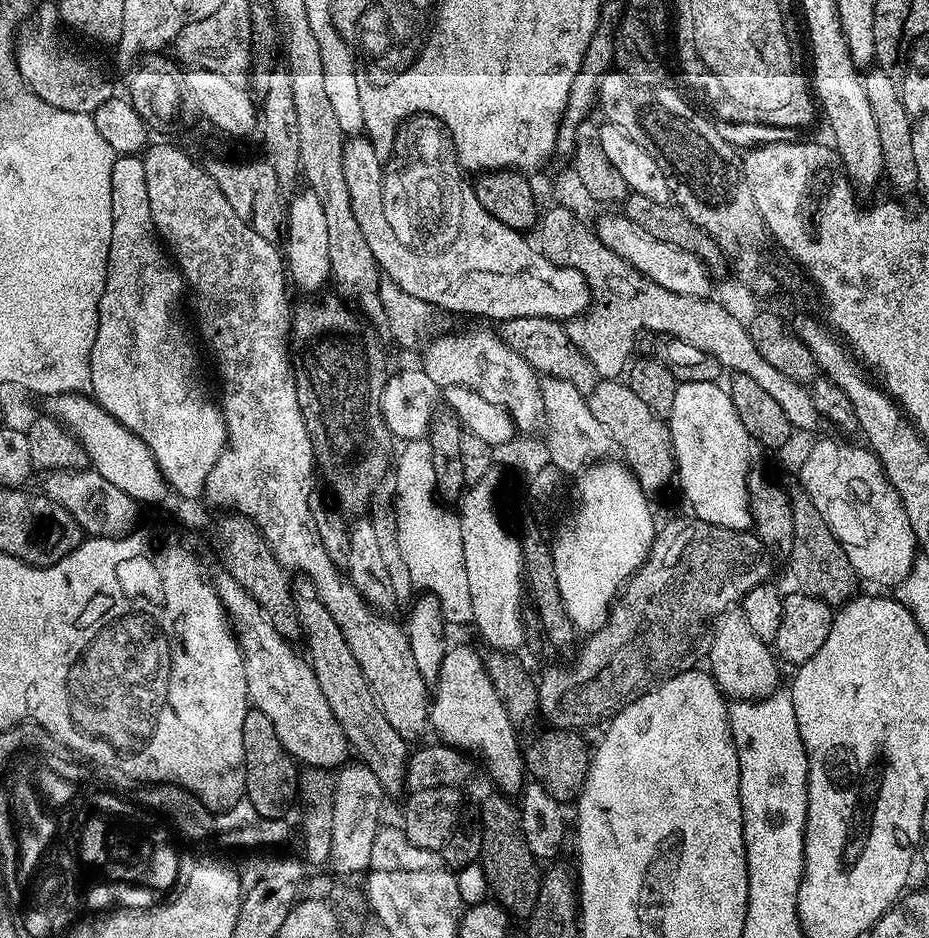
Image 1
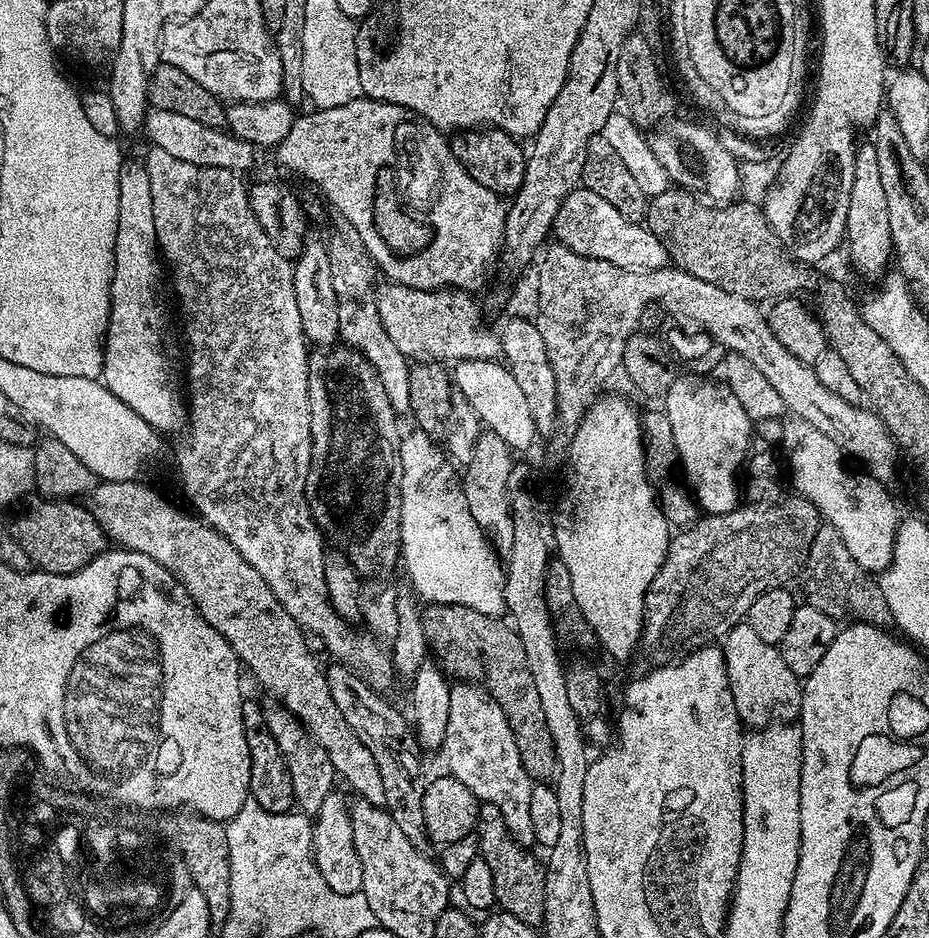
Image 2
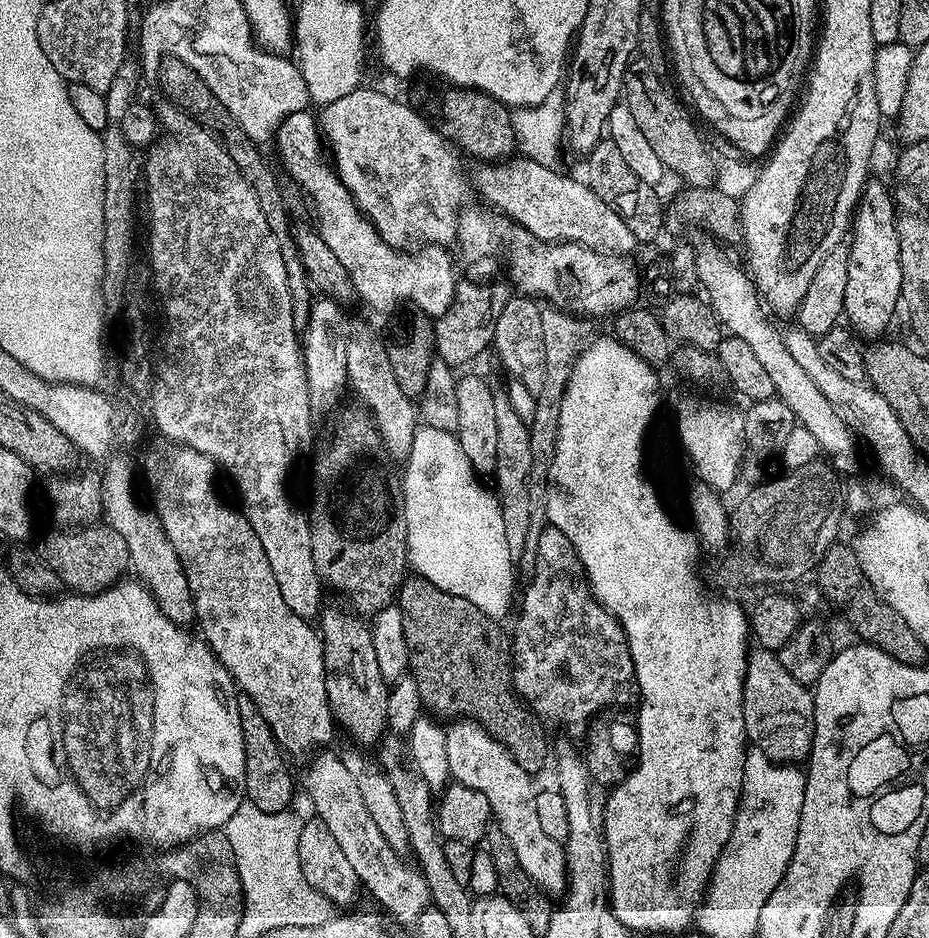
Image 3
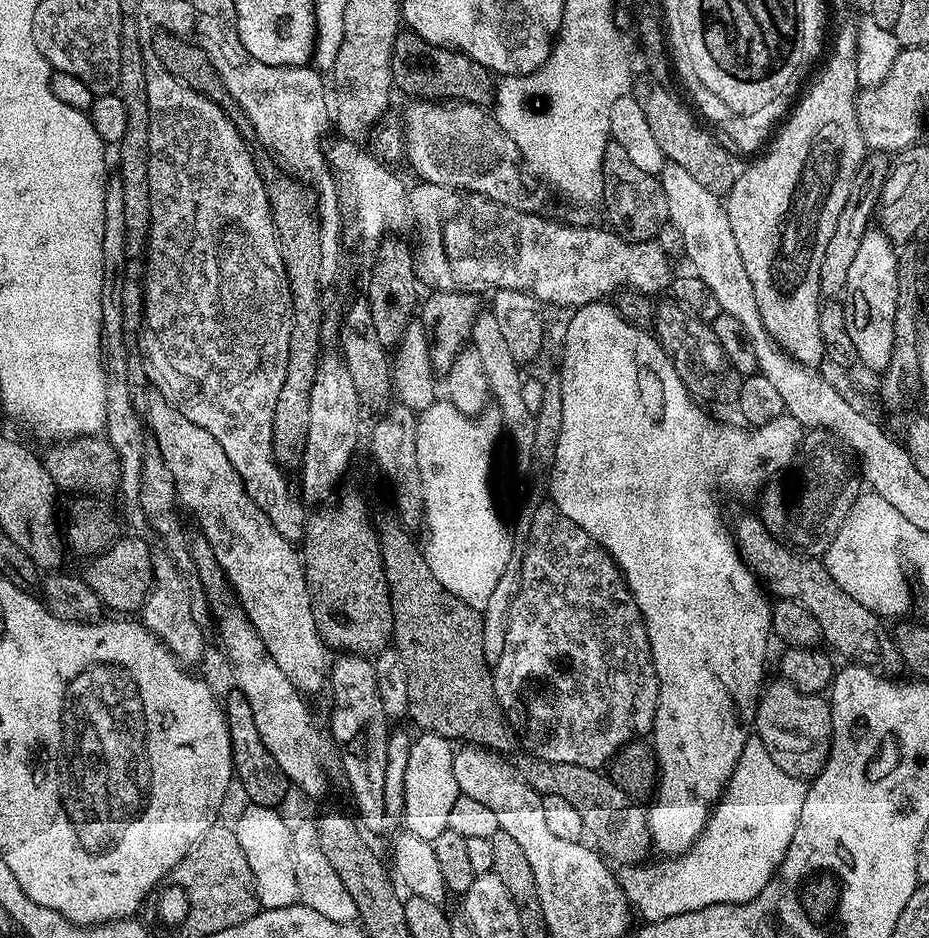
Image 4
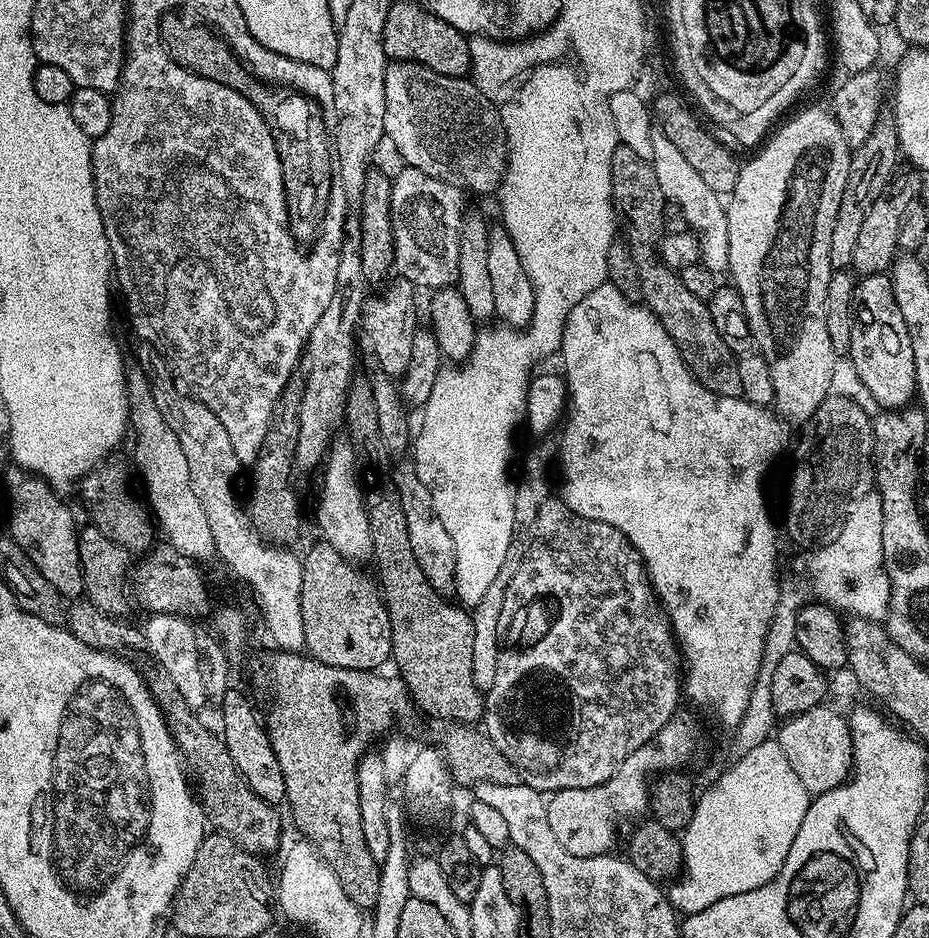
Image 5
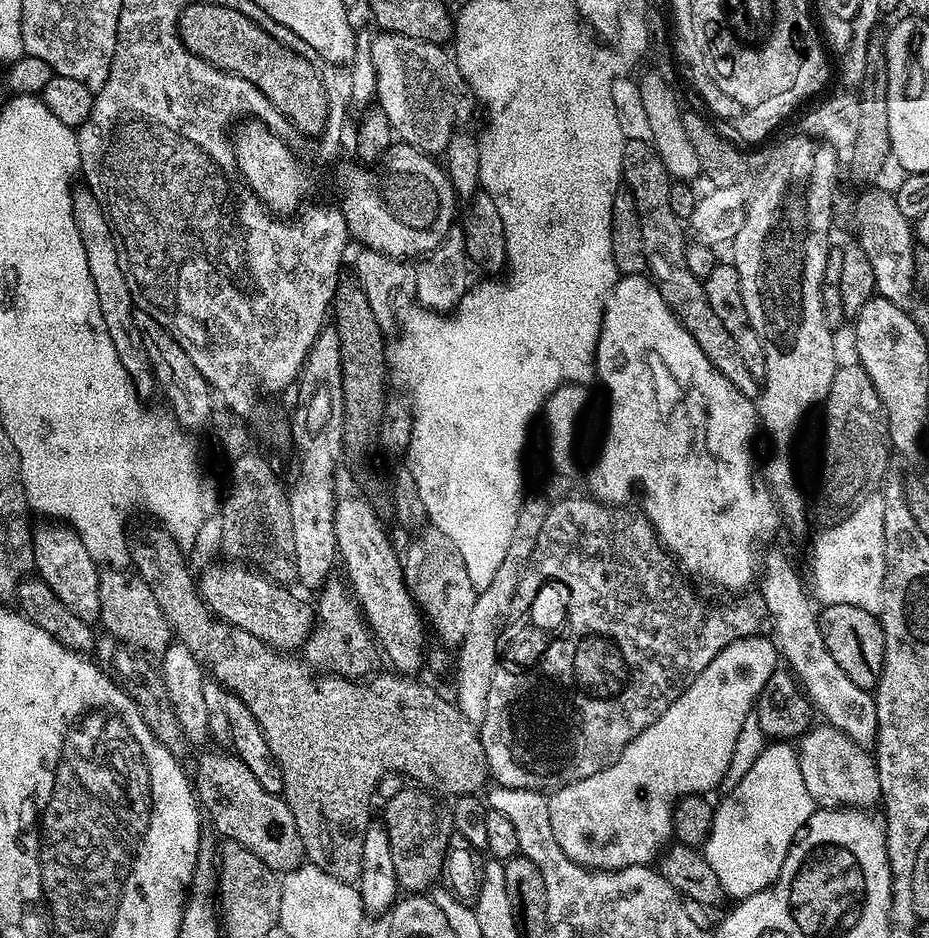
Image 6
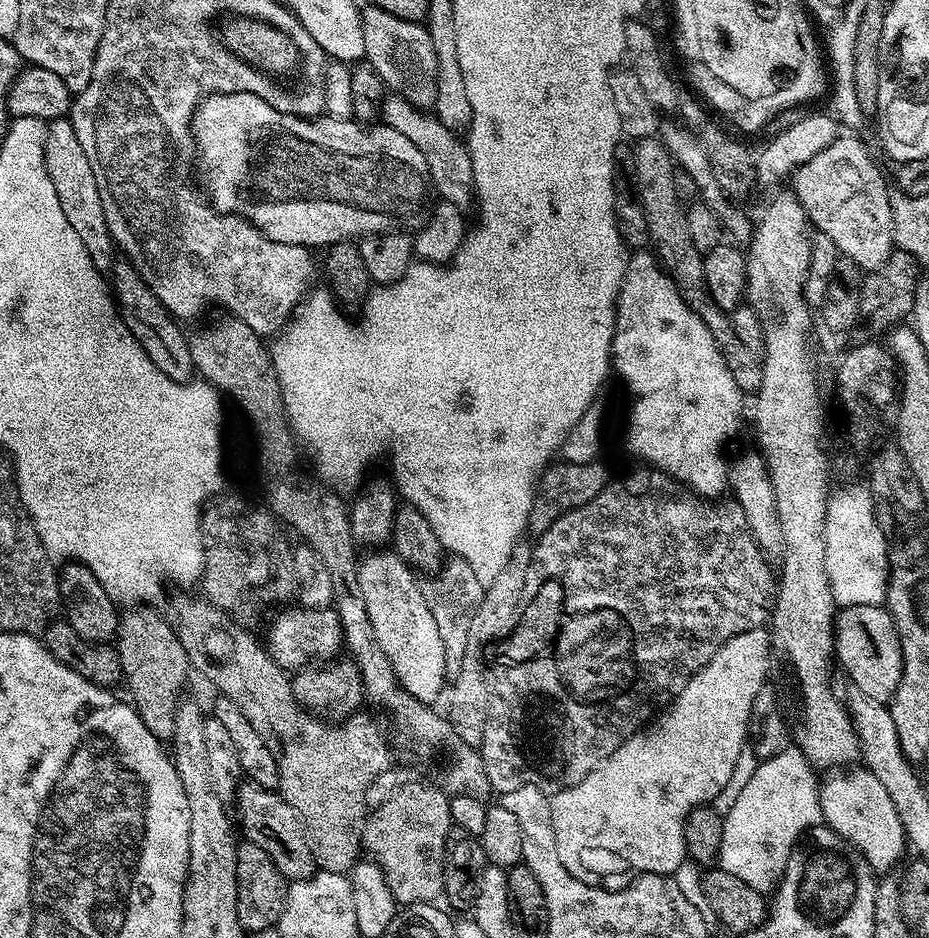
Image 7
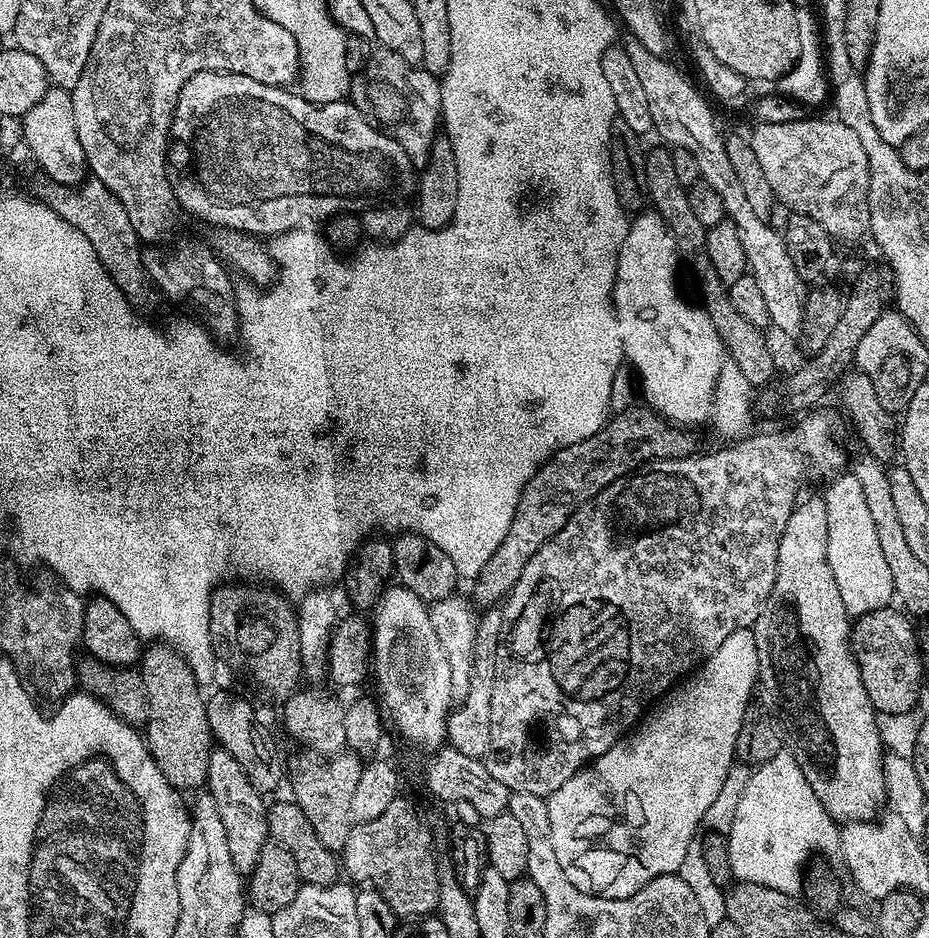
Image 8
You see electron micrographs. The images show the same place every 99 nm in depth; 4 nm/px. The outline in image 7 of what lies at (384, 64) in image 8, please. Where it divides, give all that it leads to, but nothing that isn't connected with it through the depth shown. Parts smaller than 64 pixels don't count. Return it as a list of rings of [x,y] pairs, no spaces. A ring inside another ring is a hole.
[[[395,94],[389,95],[384,101],[382,120],[387,127],[398,130],[398,134],[406,134],[418,150],[422,150],[422,158],[426,158],[428,175],[431,183],[441,192],[447,203],[461,210],[473,207],[476,183],[474,182],[472,163],[468,157],[468,149],[463,143],[458,144],[457,135],[440,121],[435,114],[425,114],[412,107],[408,101]]]

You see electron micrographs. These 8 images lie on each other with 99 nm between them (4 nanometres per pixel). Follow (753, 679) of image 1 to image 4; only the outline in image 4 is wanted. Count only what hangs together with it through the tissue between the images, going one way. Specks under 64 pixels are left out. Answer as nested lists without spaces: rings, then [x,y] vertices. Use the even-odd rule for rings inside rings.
[[[783,678],[765,683],[756,702],[754,734],[766,746],[774,766],[786,770],[786,774],[811,778],[822,770],[832,746],[832,723],[830,706],[823,695],[811,696],[799,692]]]

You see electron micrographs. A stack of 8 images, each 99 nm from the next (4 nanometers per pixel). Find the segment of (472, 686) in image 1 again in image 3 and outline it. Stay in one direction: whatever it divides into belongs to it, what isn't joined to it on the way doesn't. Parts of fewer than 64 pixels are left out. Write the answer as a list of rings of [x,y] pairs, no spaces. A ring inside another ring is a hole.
[[[459,719],[446,728],[446,755],[449,774],[455,783],[478,790],[478,794],[490,802],[495,823],[510,838],[522,870],[540,891],[552,898],[563,897],[568,886],[568,867],[564,857],[564,845],[559,840],[549,838],[538,823],[536,805],[537,785],[532,785],[533,777],[504,749],[485,728],[474,720]]]

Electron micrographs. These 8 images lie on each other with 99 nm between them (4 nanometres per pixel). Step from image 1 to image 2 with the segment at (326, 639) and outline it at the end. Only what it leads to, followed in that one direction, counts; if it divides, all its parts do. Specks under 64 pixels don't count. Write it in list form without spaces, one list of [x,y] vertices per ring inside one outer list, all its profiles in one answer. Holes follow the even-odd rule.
[[[340,662],[327,665],[326,675],[330,686],[330,698],[342,710],[342,718],[346,718],[346,726],[358,734],[358,742],[370,750],[378,770],[382,770],[382,786],[386,789],[386,802],[383,807],[394,818],[398,830],[410,838],[410,842],[418,849],[429,847],[428,831],[426,830],[426,817],[422,814],[422,798],[426,775],[420,765],[422,747],[417,740],[413,725],[409,717],[399,712],[392,704],[384,701],[385,697],[375,688],[368,685],[368,681],[357,674],[351,667]]]

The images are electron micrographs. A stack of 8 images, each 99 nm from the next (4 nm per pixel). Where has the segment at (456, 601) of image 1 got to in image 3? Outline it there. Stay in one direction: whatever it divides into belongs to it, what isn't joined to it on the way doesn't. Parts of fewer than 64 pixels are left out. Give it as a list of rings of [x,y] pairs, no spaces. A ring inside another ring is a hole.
[[[427,426],[417,427],[410,450],[406,453],[408,465],[404,468],[404,500],[402,496],[402,511],[406,530],[408,531],[408,563],[411,571],[420,576],[423,580],[429,580],[438,590],[446,590],[450,594],[458,594],[458,598],[466,598],[466,602],[474,602],[482,614],[486,614],[490,619],[497,622],[503,621],[503,616],[508,611],[513,611],[514,600],[512,604],[512,587],[516,584],[516,576],[512,573],[512,560],[514,554],[510,546],[506,546],[506,522],[502,522],[502,510],[500,509],[500,499],[497,498],[495,491],[486,489],[480,485],[481,477],[472,468],[472,463],[466,458],[466,454],[460,449],[460,441],[455,435],[446,430],[429,428]]]

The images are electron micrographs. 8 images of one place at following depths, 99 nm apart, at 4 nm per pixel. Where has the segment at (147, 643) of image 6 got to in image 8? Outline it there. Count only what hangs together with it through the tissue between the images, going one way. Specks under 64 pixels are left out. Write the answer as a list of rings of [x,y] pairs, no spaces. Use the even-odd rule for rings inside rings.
[[[163,642],[153,643],[143,649],[138,661],[138,671],[148,703],[146,743],[148,753],[154,758],[158,770],[177,790],[205,787],[214,747],[210,722],[206,718],[205,697],[200,696],[201,685],[190,666],[177,652]]]

